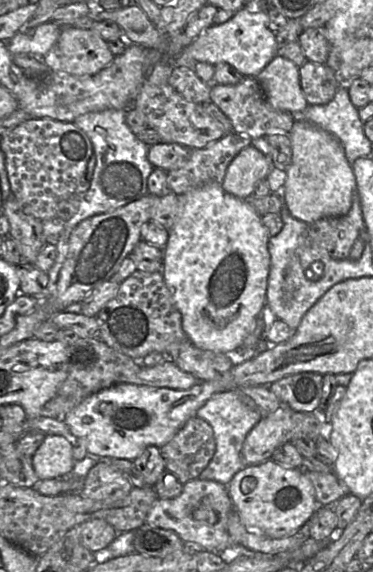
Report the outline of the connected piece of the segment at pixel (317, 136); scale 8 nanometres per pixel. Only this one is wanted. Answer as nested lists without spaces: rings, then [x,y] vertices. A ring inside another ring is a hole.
[[[300,119],[294,120],[288,135],[292,159],[286,169],[287,176],[281,196],[290,214],[308,224],[322,218],[347,215],[357,184],[352,165],[348,162],[340,141],[320,127]]]

